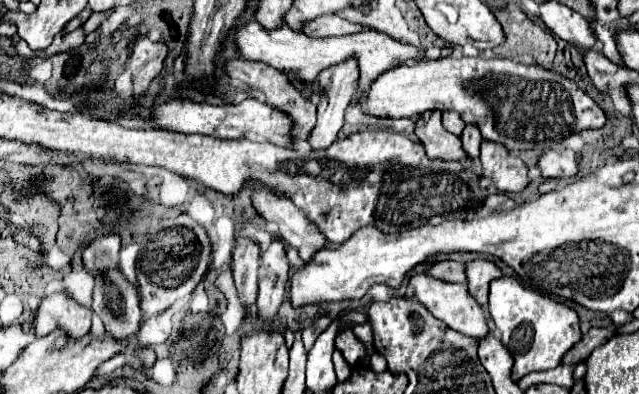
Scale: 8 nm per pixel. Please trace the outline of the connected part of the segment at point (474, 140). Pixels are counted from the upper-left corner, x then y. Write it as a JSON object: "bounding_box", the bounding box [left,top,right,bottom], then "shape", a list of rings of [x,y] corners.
{"bounding_box":[460,124,482,160],"shape":[[[466,124],[466,126],[464,126],[464,132],[460,134],[460,140],[462,140],[462,146],[464,146],[466,154],[468,154],[472,160],[476,160],[478,154],[480,154],[480,140],[482,140],[480,130],[476,128],[476,124]]]}

